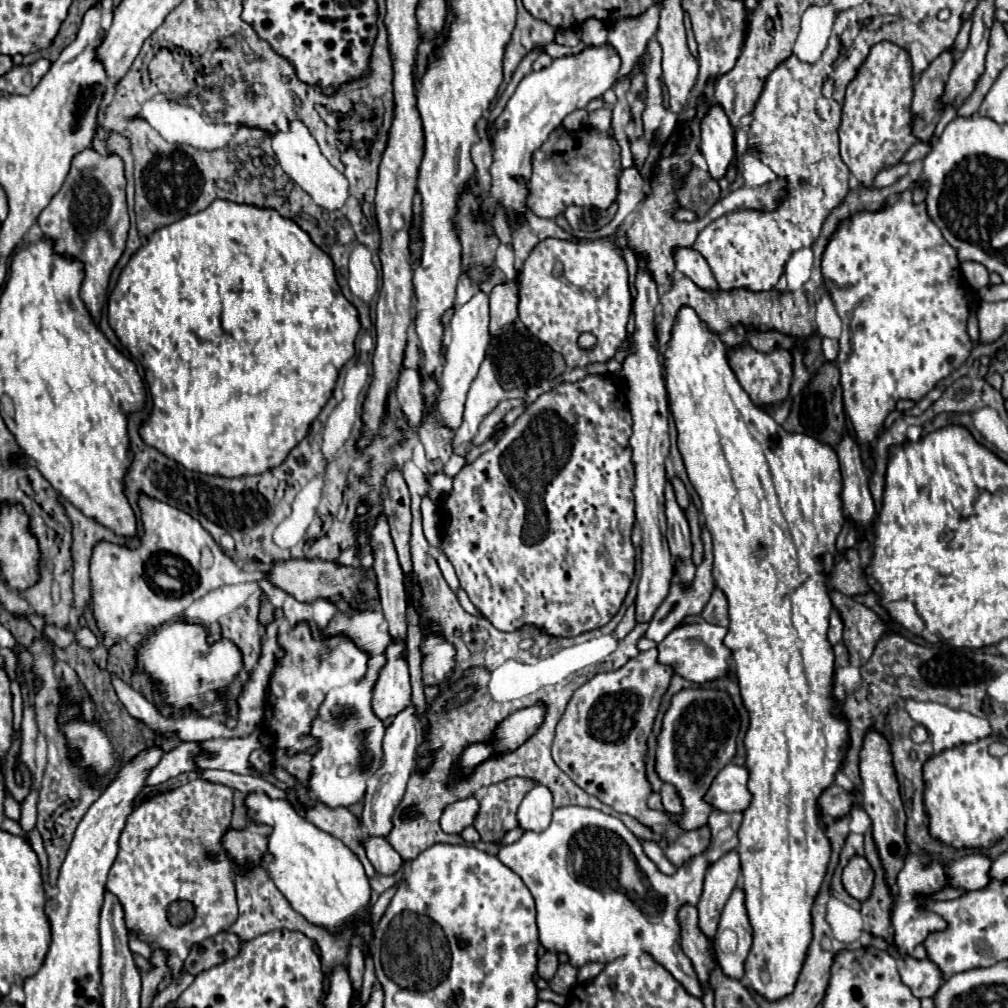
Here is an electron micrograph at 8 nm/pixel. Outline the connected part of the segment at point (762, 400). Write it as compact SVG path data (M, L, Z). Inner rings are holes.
M750 344L738 345L728 351L728 361L734 375L738 377L744 391L750 395L754 405L762 409L782 403L788 397L790 383L792 383L792 353L786 349L774 349L765 354L754 349Z

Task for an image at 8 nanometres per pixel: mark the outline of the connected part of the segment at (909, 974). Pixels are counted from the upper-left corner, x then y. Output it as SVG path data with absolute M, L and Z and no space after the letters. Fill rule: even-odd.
M906 957L904 961L898 961L898 969L904 985L908 985L912 989L912 995L918 999L934 997L934 993L944 983L940 969L928 959L916 961L912 957Z

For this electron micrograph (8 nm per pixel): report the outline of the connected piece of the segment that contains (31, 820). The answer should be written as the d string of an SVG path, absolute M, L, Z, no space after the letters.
M32 787L30 795L26 797L26 801L22 803L20 825L24 829L24 839L28 839L28 831L32 831L36 827L36 789L34 787Z

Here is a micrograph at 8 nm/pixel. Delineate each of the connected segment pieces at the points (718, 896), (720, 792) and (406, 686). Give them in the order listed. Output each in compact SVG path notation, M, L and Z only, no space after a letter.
M730 851L724 857L720 857L706 871L704 891L696 907L698 907L698 927L710 941L714 939L714 933L720 921L720 913L732 889L736 887L738 877L740 877L740 859L736 851Z
M730 763L716 775L716 781L712 781L712 789L708 789L704 801L708 801L712 809L724 813L744 811L752 801L752 795L746 789L746 781L748 781L746 767Z
M390 639L388 661L380 669L380 677L372 695L372 709L376 717L388 719L398 715L410 701L410 675L404 659L404 641Z

